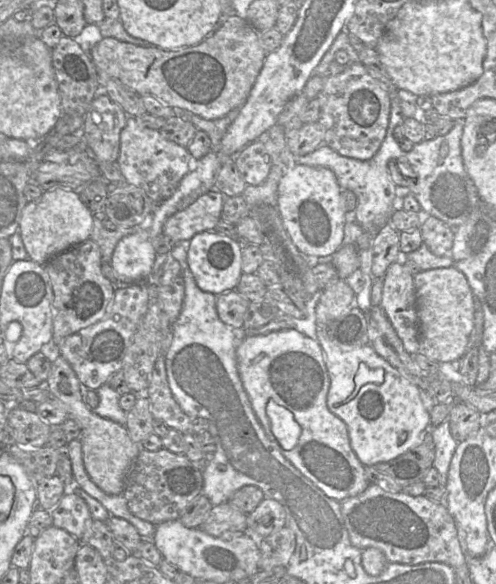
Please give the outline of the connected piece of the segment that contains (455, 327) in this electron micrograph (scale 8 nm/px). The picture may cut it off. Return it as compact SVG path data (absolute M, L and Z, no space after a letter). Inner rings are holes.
M452 266L420 271L413 281L420 322L419 353L444 363L461 359L474 328L475 297L465 275Z

